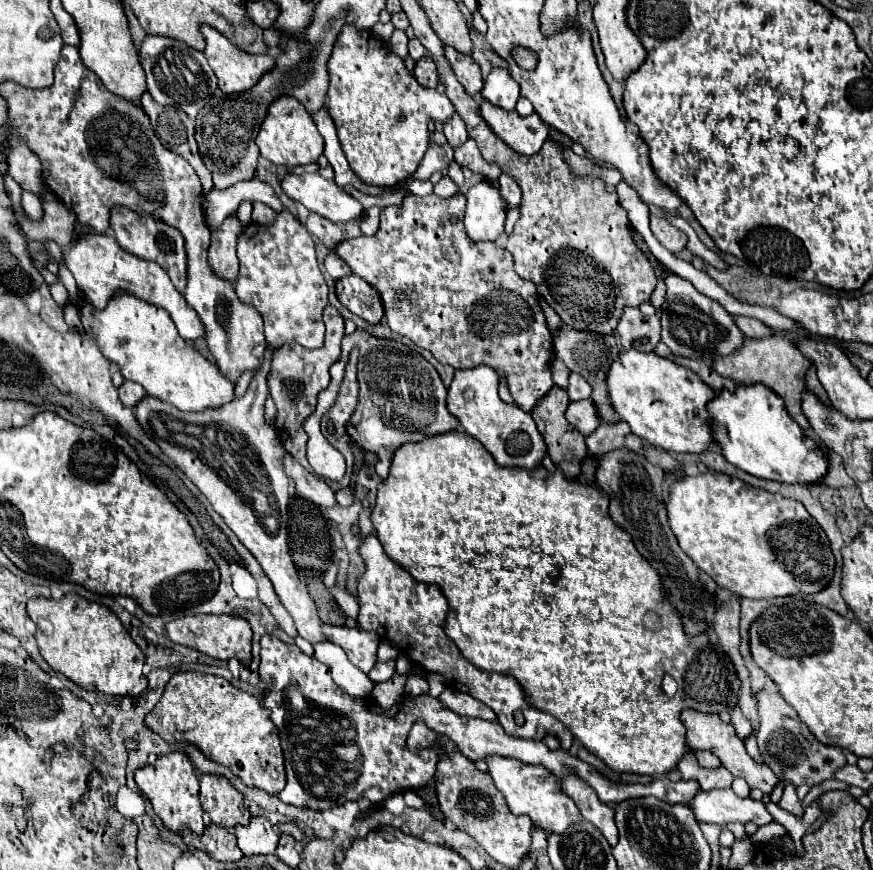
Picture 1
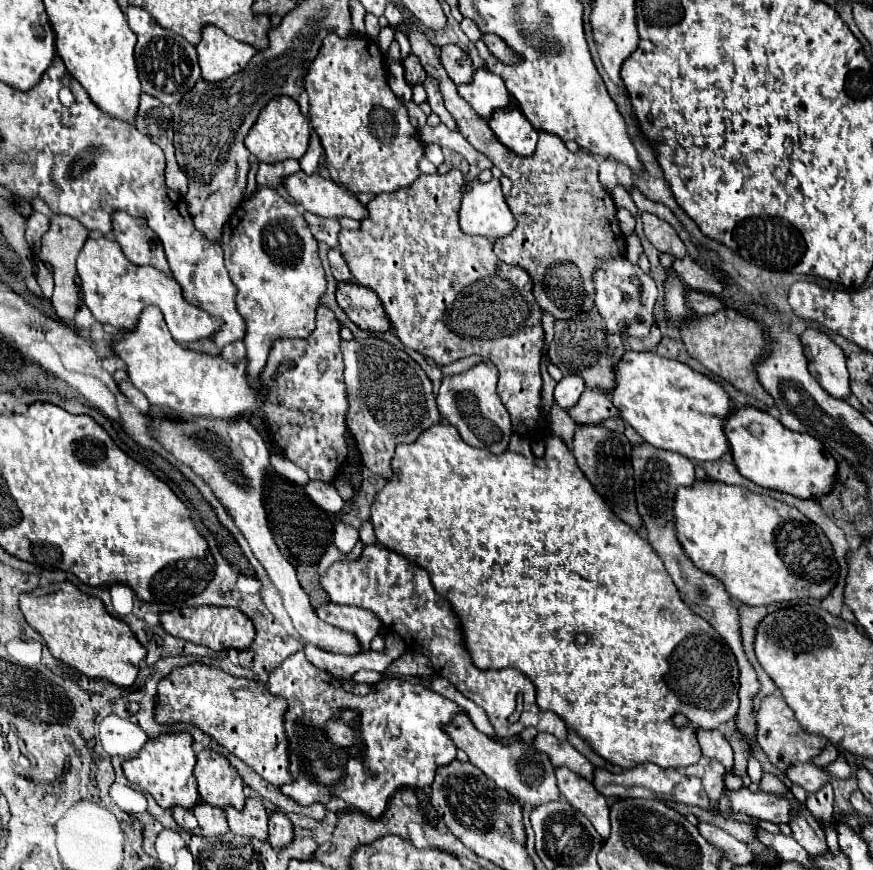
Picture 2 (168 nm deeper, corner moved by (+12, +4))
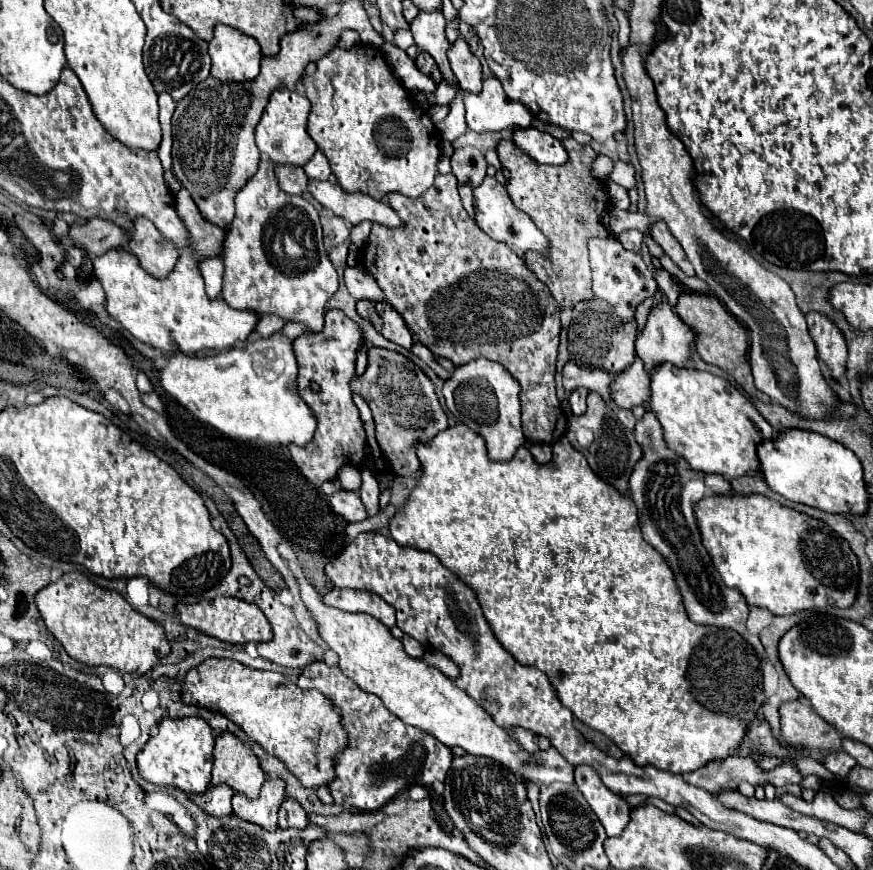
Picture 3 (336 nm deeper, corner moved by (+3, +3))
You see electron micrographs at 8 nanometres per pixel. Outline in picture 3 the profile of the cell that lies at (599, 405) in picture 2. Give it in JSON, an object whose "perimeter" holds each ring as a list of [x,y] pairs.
{"perimeter":[[[637,357],[635,363],[619,373],[611,387],[611,401],[619,409],[633,409],[635,405],[645,405],[649,399],[649,375],[645,373],[643,361]]]}

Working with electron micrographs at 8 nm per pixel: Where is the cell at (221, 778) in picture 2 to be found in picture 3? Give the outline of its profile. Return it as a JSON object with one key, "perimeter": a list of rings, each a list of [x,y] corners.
{"perimeter":[[[223,733],[215,739],[211,785],[229,785],[233,791],[255,799],[265,779],[257,757],[241,739],[231,733]]]}

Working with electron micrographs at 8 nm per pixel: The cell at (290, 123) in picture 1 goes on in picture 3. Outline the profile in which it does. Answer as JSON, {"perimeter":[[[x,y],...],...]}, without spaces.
{"perimeter":[[[285,87],[273,91],[265,113],[255,129],[255,145],[263,155],[267,155],[277,165],[305,165],[317,151],[315,141],[307,133],[307,115],[311,111],[311,103],[307,97],[289,91]]]}

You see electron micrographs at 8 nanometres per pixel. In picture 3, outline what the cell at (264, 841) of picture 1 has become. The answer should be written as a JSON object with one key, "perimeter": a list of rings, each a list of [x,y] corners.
{"perimeter":[[[267,779],[257,799],[249,801],[241,793],[233,795],[233,813],[243,821],[261,825],[265,831],[277,829],[277,811],[285,801],[285,783],[279,779]]]}

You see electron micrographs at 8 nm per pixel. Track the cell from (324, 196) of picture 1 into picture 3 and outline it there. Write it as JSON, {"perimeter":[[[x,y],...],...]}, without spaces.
{"perimeter":[[[309,179],[307,191],[325,209],[331,209],[337,217],[343,217],[345,221],[349,221],[353,225],[357,225],[363,219],[367,219],[371,223],[381,223],[387,227],[401,225],[401,219],[387,203],[375,201],[373,197],[363,195],[363,193],[347,193],[335,181]]]}

